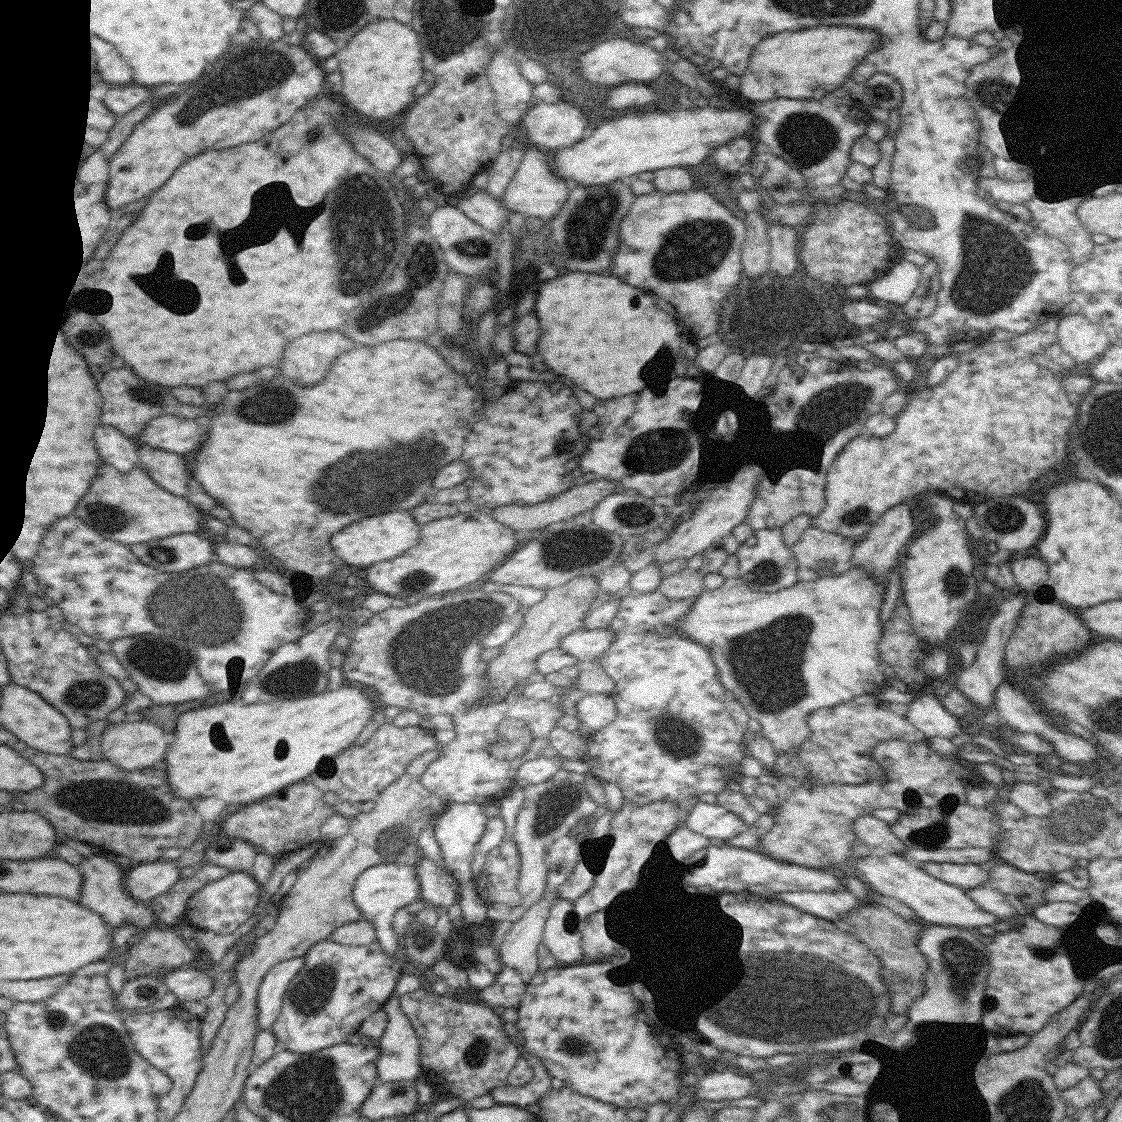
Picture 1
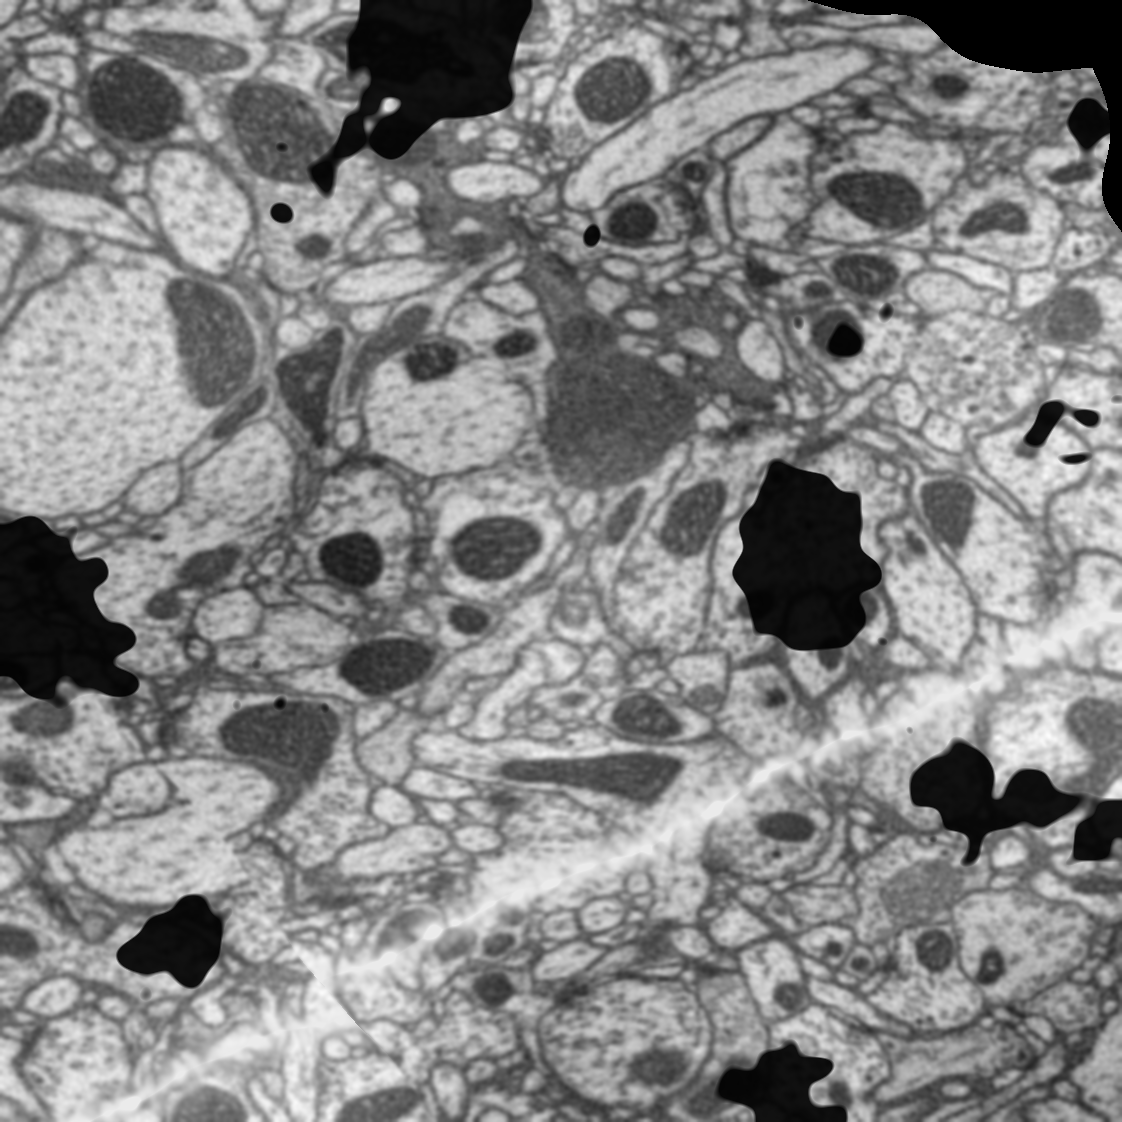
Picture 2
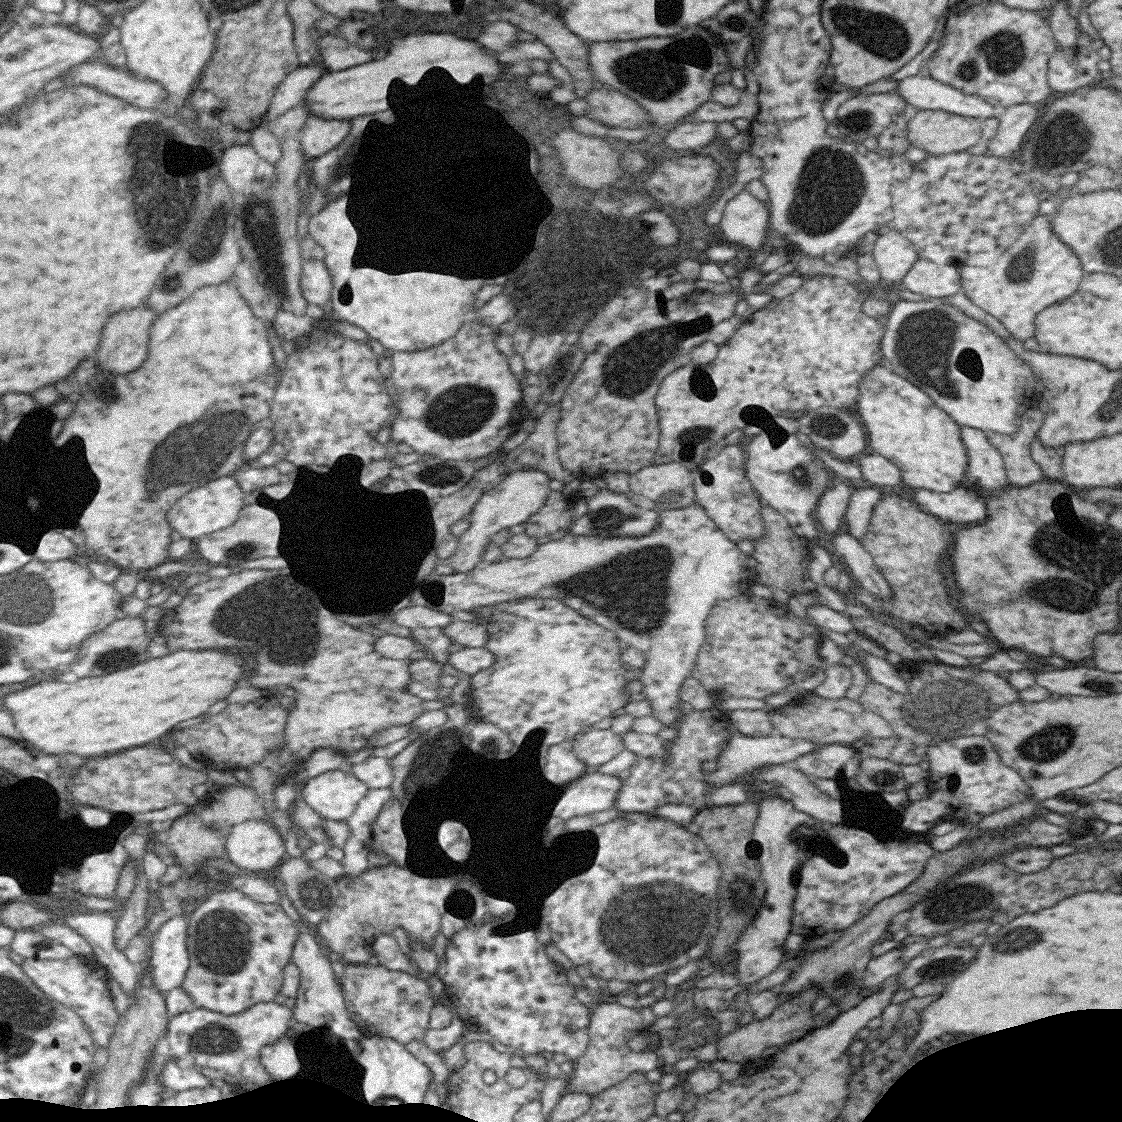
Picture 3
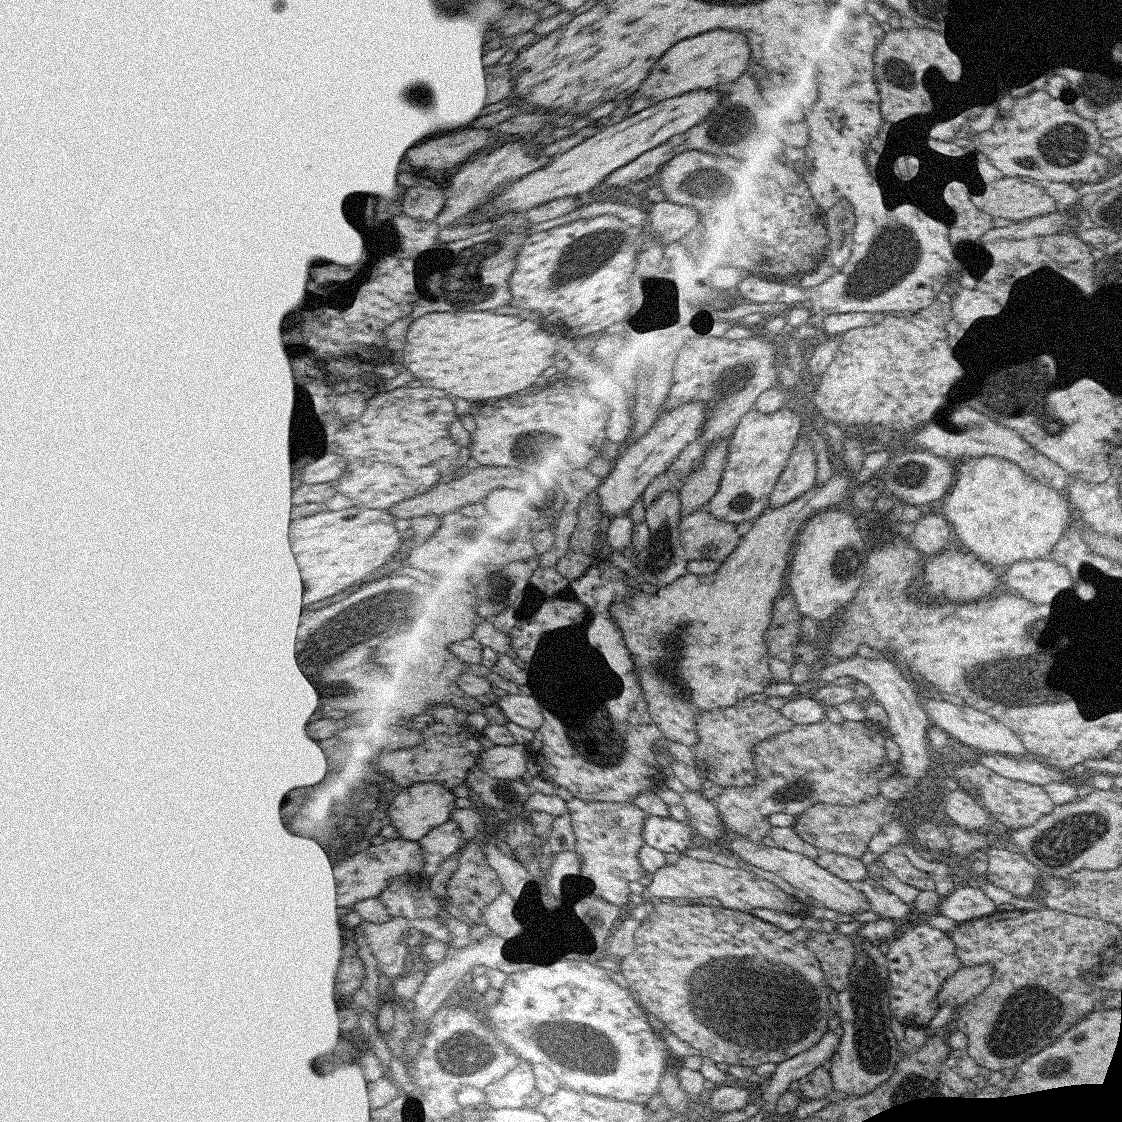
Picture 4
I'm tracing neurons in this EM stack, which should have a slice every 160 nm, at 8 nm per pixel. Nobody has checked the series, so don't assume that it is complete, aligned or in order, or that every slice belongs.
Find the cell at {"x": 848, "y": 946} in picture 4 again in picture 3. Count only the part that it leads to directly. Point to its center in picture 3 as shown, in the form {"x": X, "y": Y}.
{"x": 729, "y": 828}

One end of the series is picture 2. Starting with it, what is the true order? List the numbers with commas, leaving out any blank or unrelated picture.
2, 3, 1, 4

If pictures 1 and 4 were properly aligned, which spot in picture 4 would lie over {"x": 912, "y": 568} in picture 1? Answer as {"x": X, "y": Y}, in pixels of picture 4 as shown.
{"x": 802, "y": 544}

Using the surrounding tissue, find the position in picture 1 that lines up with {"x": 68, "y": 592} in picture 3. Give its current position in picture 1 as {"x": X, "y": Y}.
{"x": 243, "y": 608}

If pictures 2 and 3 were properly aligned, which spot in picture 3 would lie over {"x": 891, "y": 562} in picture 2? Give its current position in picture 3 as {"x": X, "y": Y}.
{"x": 859, "y": 390}

